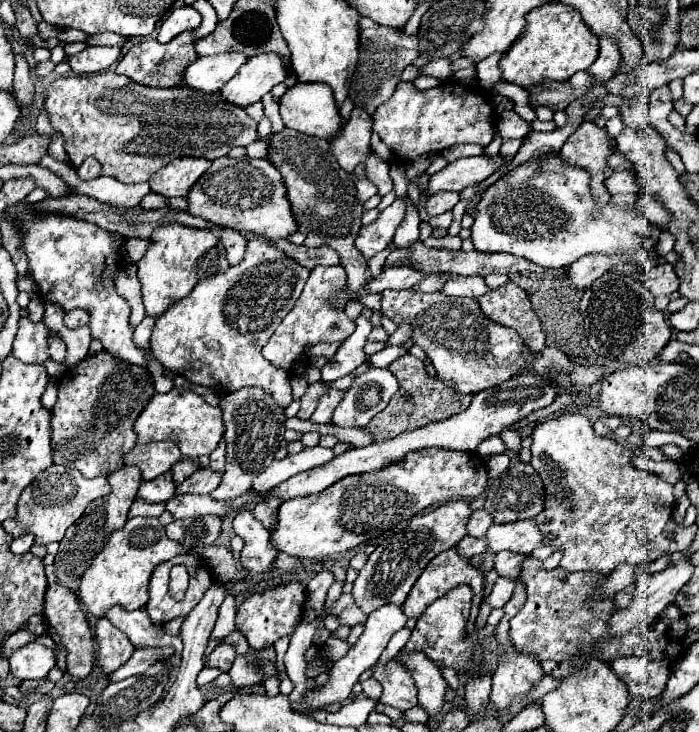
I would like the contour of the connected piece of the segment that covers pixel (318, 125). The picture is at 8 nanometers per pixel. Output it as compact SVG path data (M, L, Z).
M295 83L281 97L279 109L281 109L283 125L289 129L297 129L305 135L331 139L337 133L337 129L341 127L341 115L339 115L335 101L333 101L333 93L323 83Z

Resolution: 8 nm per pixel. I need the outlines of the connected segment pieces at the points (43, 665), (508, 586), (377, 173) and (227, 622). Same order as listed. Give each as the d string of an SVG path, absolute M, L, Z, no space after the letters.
M27 643L11 655L11 673L21 681L43 679L51 671L51 653L51 649L39 643Z
M499 577L499 579L495 581L495 585L493 585L493 589L491 589L491 595L489 595L491 607L503 607L503 605L511 599L515 587L517 587L517 585L515 585L515 579Z
M371 153L369 157L373 157L373 161L369 161L369 165L365 165L365 169L367 169L367 179L369 179L371 183L375 183L379 197L385 197L387 193L393 191L393 181L391 181L391 177L389 177L389 167L387 167L387 163L383 163L381 159L377 159L373 153Z
M233 585L227 587L225 591L225 601L219 609L219 617L217 617L217 623L215 623L215 629L211 633L211 639L209 639L209 645L205 649L205 655L211 653L217 645L217 641L229 633L235 631L235 595L233 595Z

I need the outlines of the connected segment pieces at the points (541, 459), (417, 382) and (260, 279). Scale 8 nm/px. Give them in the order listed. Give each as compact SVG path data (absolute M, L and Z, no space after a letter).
M561 413L535 425L531 433L531 465L545 483L545 511L535 517L545 535L551 537L547 547L535 549L535 559L547 559L557 549L563 549L559 567L567 571L595 571L609 575L621 563L653 563L669 549L663 537L663 527L673 515L675 495L673 485L659 475L641 471L633 463L633 451L625 449L609 437L597 437L591 421L581 413Z
M409 353L399 357L399 359L395 359L389 365L389 371L397 377L399 391L391 397L389 405L381 413L377 413L371 419L371 423L367 425L367 431L375 433L377 439L389 439L389 437L395 437L395 435L403 433L405 429L415 429L419 425L427 425L429 421L451 417L453 413L465 411L471 405L471 395L461 395L461 393L449 389L437 377L435 379L427 377L423 361L413 357L413 355L409 355Z
M249 241L245 259L239 265L229 267L225 273L217 273L209 279L201 279L193 287L193 291L185 299L181 299L181 303L173 305L169 311L157 317L151 333L151 351L155 359L163 365L165 371L183 375L191 383L205 385L213 391L231 393L243 387L261 387L281 407L287 407L293 399L289 375L285 369L273 367L267 359L263 359L261 347L269 341L275 327L297 303L307 277L309 271L287 257L283 251L267 245L265 241Z

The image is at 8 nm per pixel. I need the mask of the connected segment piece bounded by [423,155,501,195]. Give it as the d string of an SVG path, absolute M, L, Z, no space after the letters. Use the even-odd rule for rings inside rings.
M461 157L449 163L445 169L437 171L429 177L427 187L423 189L425 195L433 195L439 191L461 191L467 185L485 181L491 173L501 167L501 157L485 159L485 157Z

